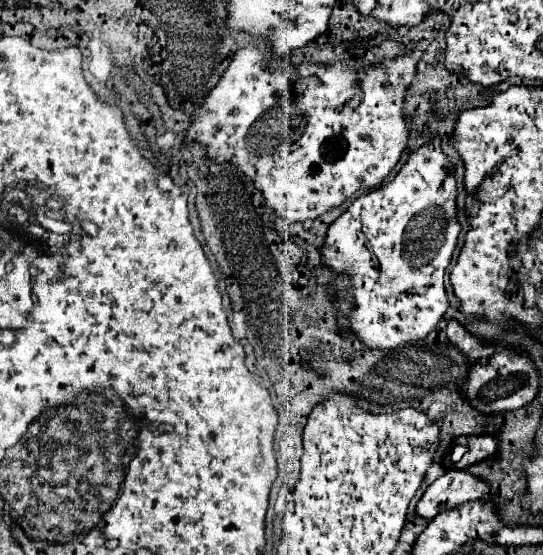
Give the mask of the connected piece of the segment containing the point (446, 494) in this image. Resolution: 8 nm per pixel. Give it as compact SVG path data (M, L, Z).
M448 470L444 476L428 486L416 506L416 514L432 520L440 512L456 508L468 500L486 498L488 494L490 484L480 476L472 476L468 470Z

